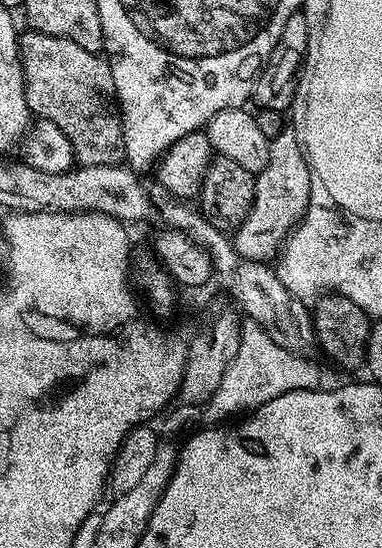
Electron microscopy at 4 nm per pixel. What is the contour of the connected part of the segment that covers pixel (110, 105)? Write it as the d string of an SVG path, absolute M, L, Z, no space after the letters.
M30 29L29 34L22 33L21 63L25 77L25 91L30 111L38 119L45 119L55 124L71 142L74 159L82 166L119 166L125 162L125 141L123 140L123 124L121 108L117 104L117 89L111 76L108 61L101 54L87 52L87 48L79 48L75 40L67 40L59 36L47 36L43 32Z

